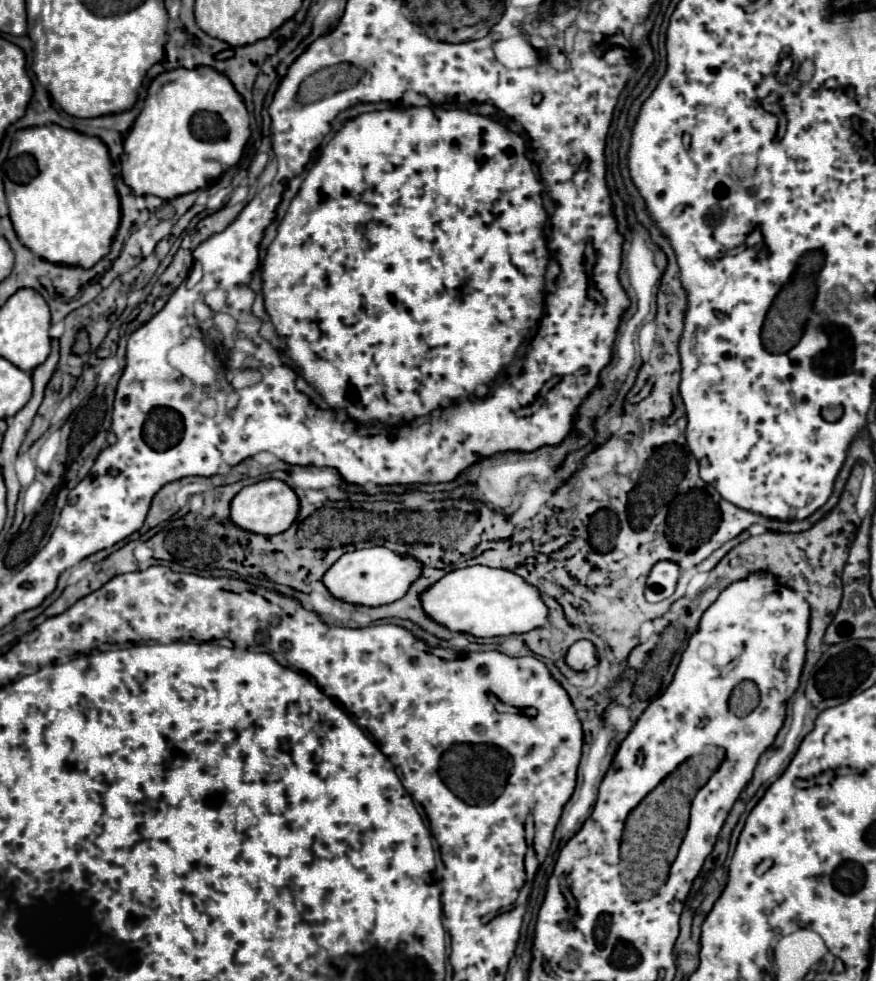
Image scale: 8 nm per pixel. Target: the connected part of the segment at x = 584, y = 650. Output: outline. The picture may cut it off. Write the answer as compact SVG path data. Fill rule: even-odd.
M576 641L568 649L564 661L572 671L588 671L596 665L596 649L590 641Z

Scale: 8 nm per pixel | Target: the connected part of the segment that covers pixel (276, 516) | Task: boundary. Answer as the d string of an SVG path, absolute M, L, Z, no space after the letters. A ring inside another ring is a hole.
M266 479L258 481L254 485L244 487L230 503L230 519L236 523L236 527L244 531L252 531L258 535L278 535L286 531L298 515L298 497L296 493L282 481Z

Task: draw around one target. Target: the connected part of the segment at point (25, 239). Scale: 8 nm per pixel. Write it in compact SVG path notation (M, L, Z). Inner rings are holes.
M60 125L28 127L16 133L2 177L20 243L50 263L96 265L110 251L120 223L120 201L106 143Z

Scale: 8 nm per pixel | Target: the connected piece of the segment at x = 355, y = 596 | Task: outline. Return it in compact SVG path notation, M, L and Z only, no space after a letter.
M370 547L352 553L344 553L322 577L322 583L328 587L330 595L354 605L364 607L380 607L386 603L394 603L404 597L410 583L414 583L420 575L420 563L410 557L400 557L386 547Z

